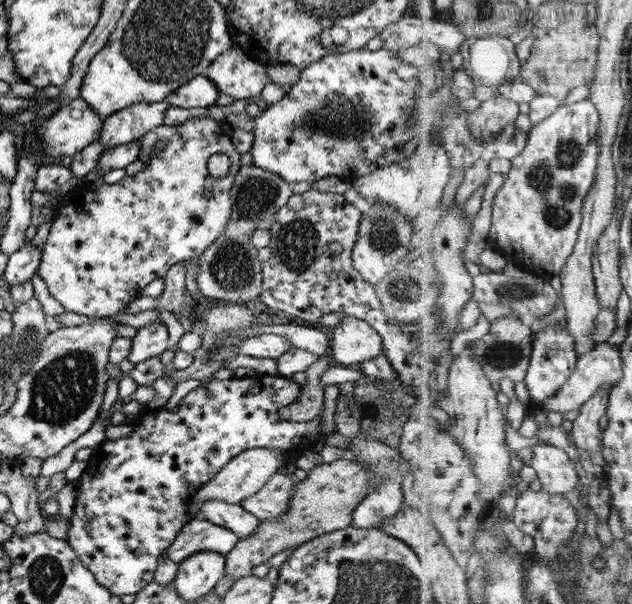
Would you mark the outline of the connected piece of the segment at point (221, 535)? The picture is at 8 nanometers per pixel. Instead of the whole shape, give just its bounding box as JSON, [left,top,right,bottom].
[166,518,237,565]

